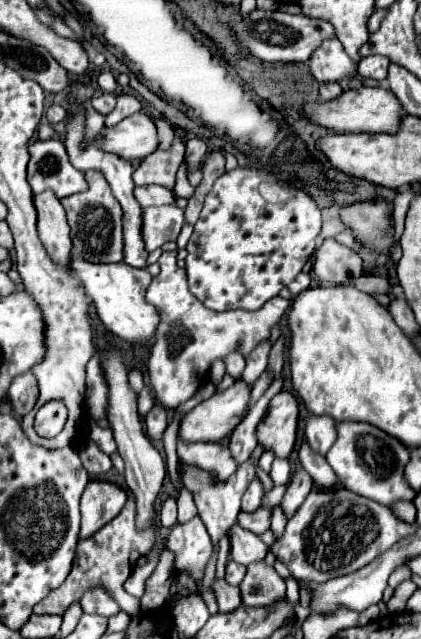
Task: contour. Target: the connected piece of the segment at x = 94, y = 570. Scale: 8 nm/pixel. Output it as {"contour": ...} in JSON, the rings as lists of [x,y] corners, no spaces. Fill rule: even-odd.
{"contour":[[[130,496],[126,500],[126,506],[122,508],[122,512],[112,522],[108,522],[102,530],[98,530],[88,540],[80,540],[78,542],[76,558],[74,558],[70,576],[66,578],[66,582],[60,588],[52,590],[44,600],[40,600],[34,606],[34,612],[36,614],[58,614],[58,616],[62,616],[70,604],[80,600],[84,590],[100,584],[100,586],[104,586],[104,588],[108,588],[112,592],[112,596],[116,598],[116,602],[120,604],[120,608],[124,612],[132,614],[132,618],[138,616],[140,600],[136,596],[130,596],[124,590],[124,582],[128,580],[136,560],[142,558],[154,546],[156,532],[158,532],[158,520],[154,520],[150,526],[146,526],[146,530],[138,530],[138,526],[136,526],[136,502]]]}

